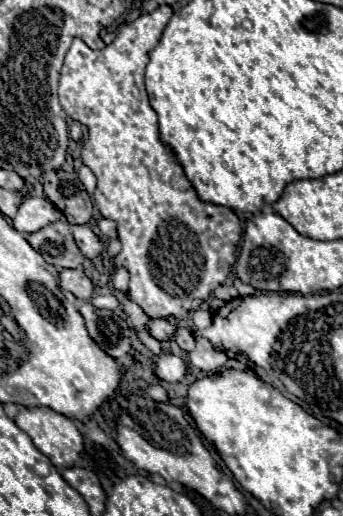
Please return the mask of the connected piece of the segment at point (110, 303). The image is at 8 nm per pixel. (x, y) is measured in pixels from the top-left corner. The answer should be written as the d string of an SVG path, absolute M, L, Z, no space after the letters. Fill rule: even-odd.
M106 294L106 296L94 296L92 300L88 300L92 306L96 306L96 308L106 308L106 310L114 310L116 306L118 306L118 300L116 300L116 296L112 296L112 294Z

